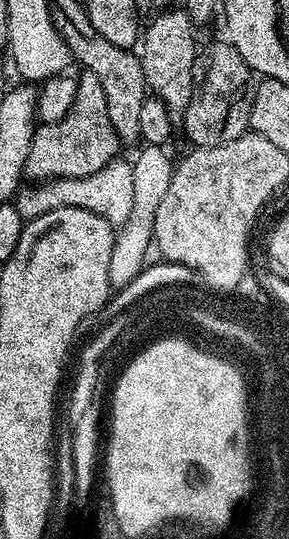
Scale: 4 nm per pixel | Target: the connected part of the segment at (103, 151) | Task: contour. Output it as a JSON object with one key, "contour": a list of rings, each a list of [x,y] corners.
{"contour":[[[84,70],[76,78],[76,95],[72,112],[57,122],[37,125],[30,152],[26,156],[24,173],[32,180],[54,178],[85,178],[98,168],[110,164],[121,153],[122,143],[114,128],[108,125],[106,96],[102,96],[102,80],[94,72]]]}

